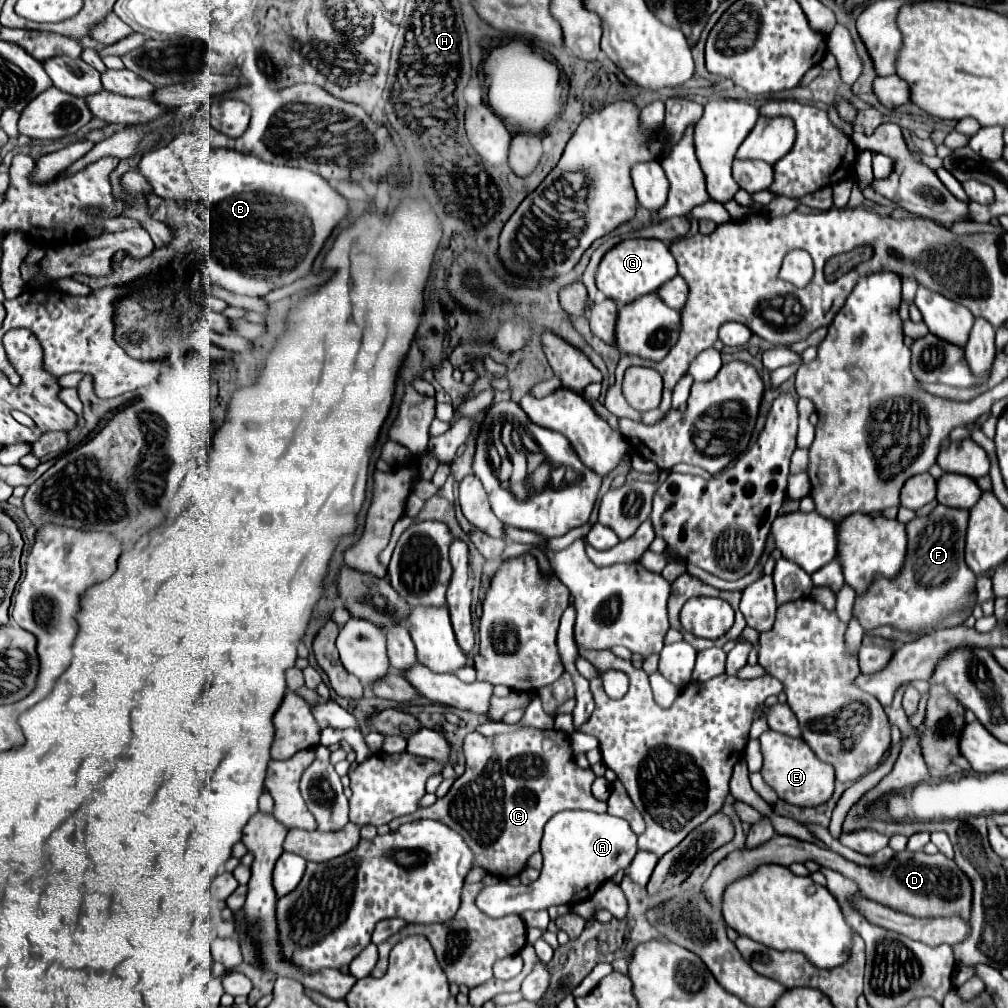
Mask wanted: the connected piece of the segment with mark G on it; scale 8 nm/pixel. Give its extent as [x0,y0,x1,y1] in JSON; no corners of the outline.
[596,239,676,305]

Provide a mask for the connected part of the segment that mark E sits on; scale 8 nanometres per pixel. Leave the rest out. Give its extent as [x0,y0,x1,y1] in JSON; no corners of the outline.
[760,731,834,807]

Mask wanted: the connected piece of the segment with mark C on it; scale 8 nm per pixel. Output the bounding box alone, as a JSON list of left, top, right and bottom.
[414,727,606,879]

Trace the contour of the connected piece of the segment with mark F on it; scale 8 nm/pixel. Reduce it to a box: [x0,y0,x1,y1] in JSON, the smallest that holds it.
[854,505,976,631]

